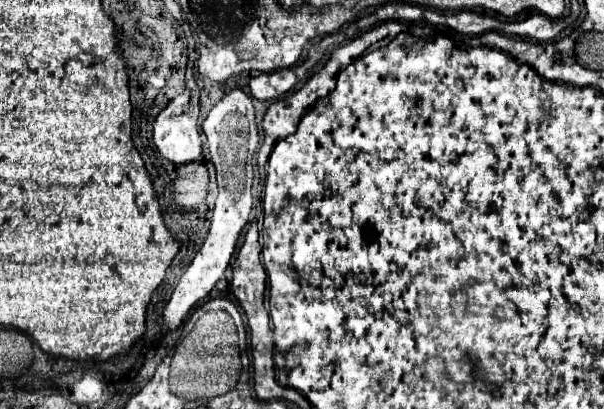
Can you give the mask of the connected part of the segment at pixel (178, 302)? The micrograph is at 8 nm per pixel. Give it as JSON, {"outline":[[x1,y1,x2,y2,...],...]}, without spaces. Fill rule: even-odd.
{"outline":[[232,89,224,99,220,99,208,117,202,123,202,129,208,137,212,161,216,167,216,177,218,177,218,201,214,207,214,217,210,225,210,233,202,245,202,249,196,253,192,259,190,267,182,275,180,283,176,285,170,303,164,309,164,321,166,321,166,331,174,331,182,325,184,317,190,313,190,309,208,297,208,293,214,289,222,273,226,271,238,237,242,233,242,227,248,223,248,215,252,211,252,177,254,177,254,149,258,147,258,127,256,127,256,113,252,99,242,91,242,89]]}

